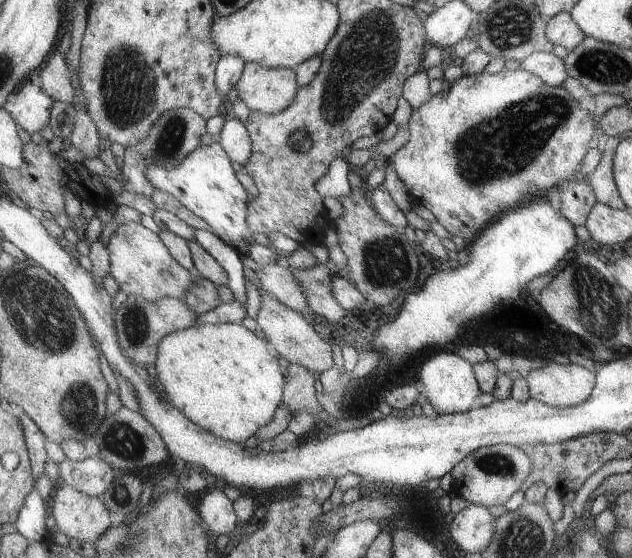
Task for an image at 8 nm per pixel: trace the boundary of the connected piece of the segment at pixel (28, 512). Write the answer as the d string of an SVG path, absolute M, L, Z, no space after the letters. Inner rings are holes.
M34 490L26 500L20 520L16 522L18 532L24 534L30 542L44 542L46 538L52 536L46 526L46 518L48 518L48 504L40 494L40 490Z

